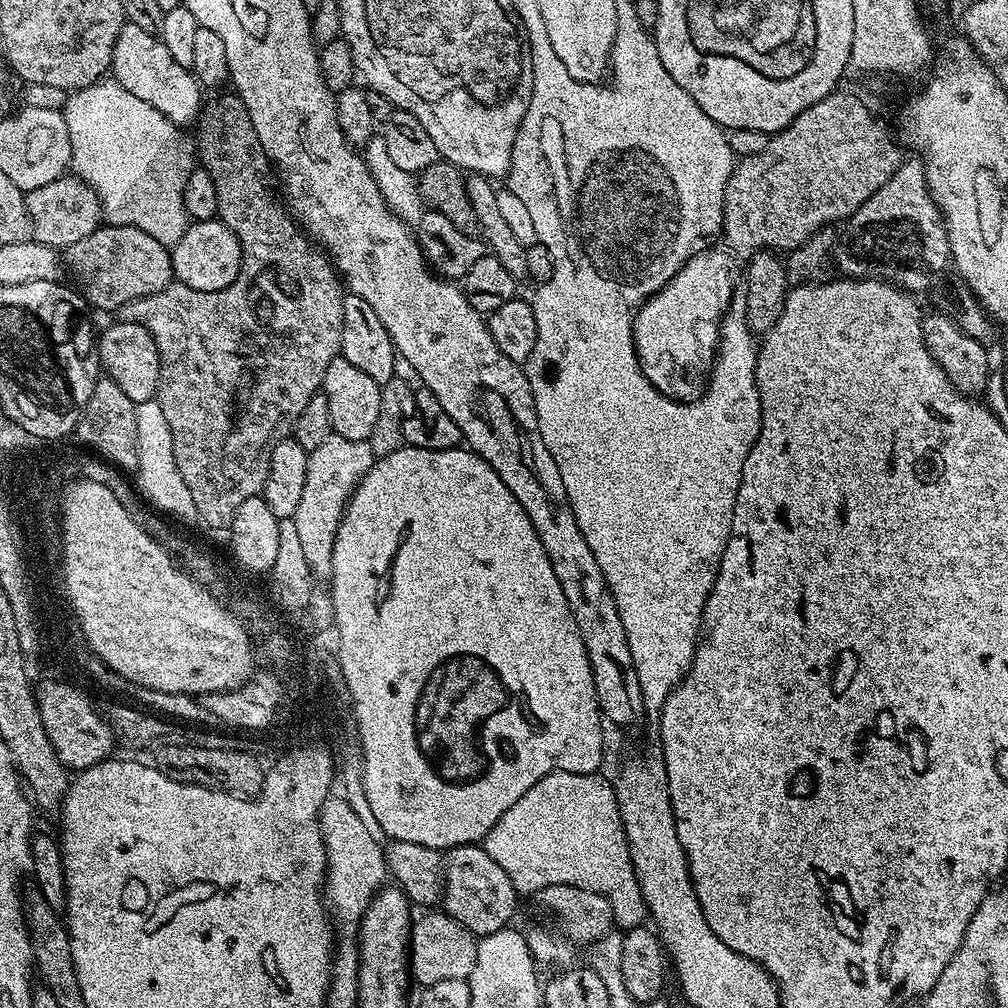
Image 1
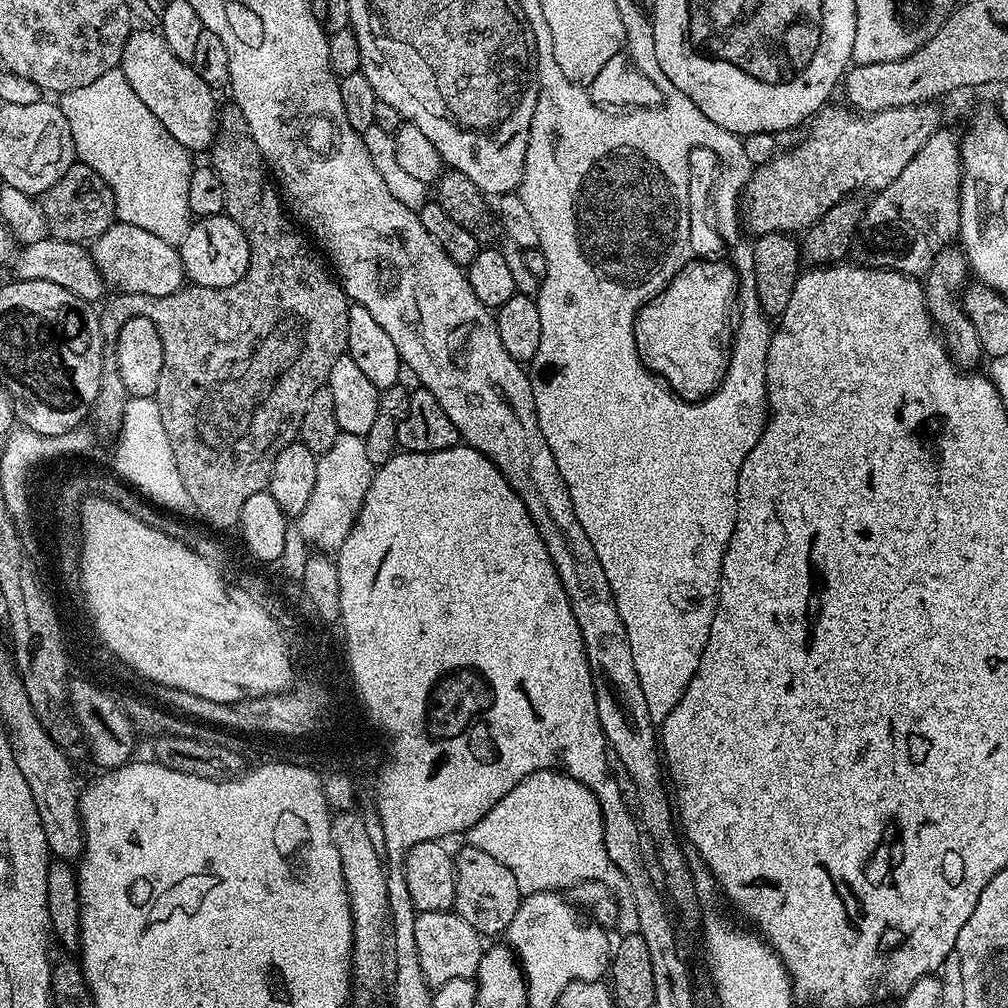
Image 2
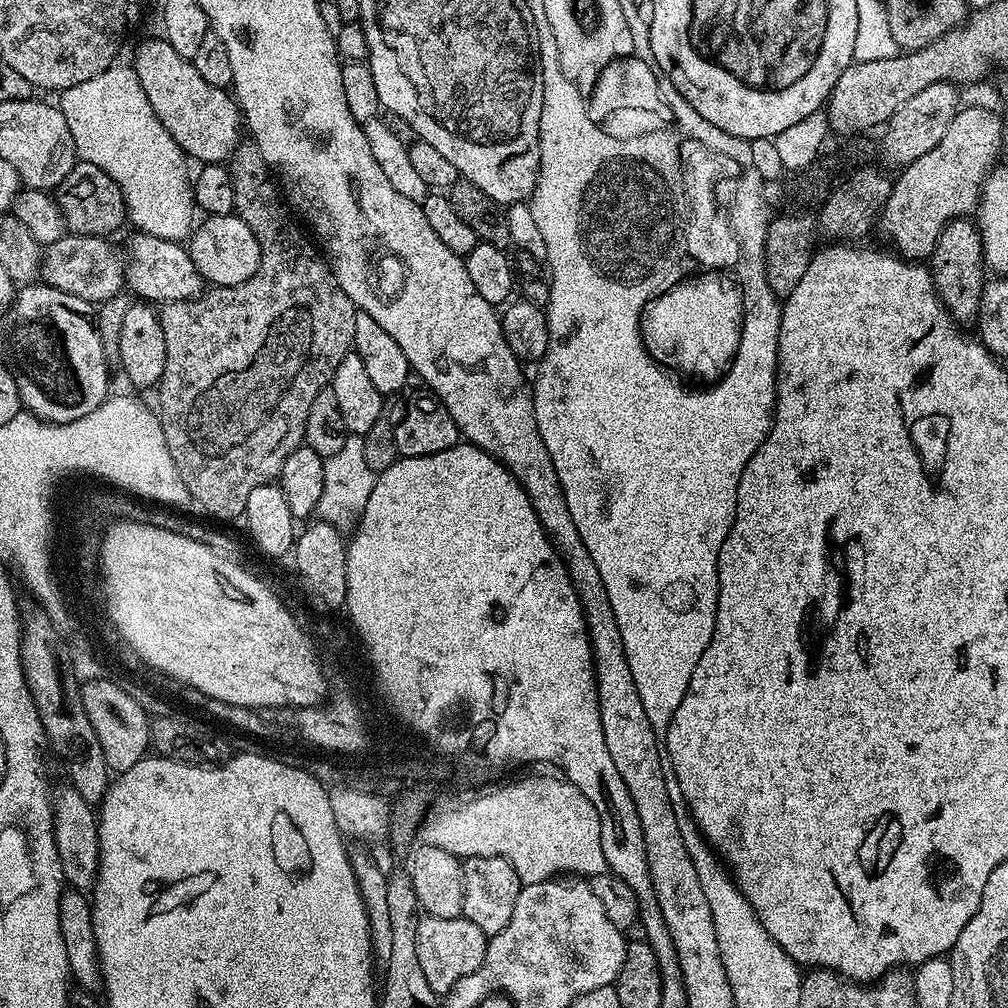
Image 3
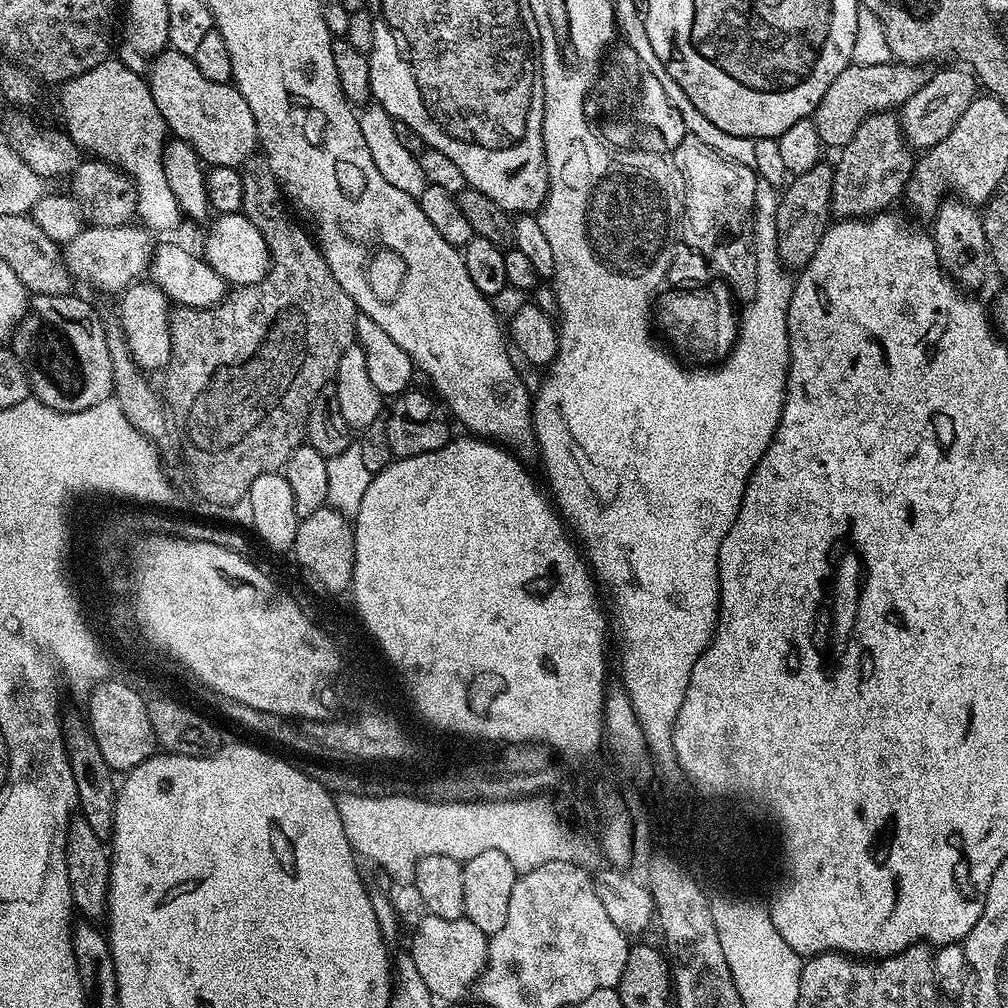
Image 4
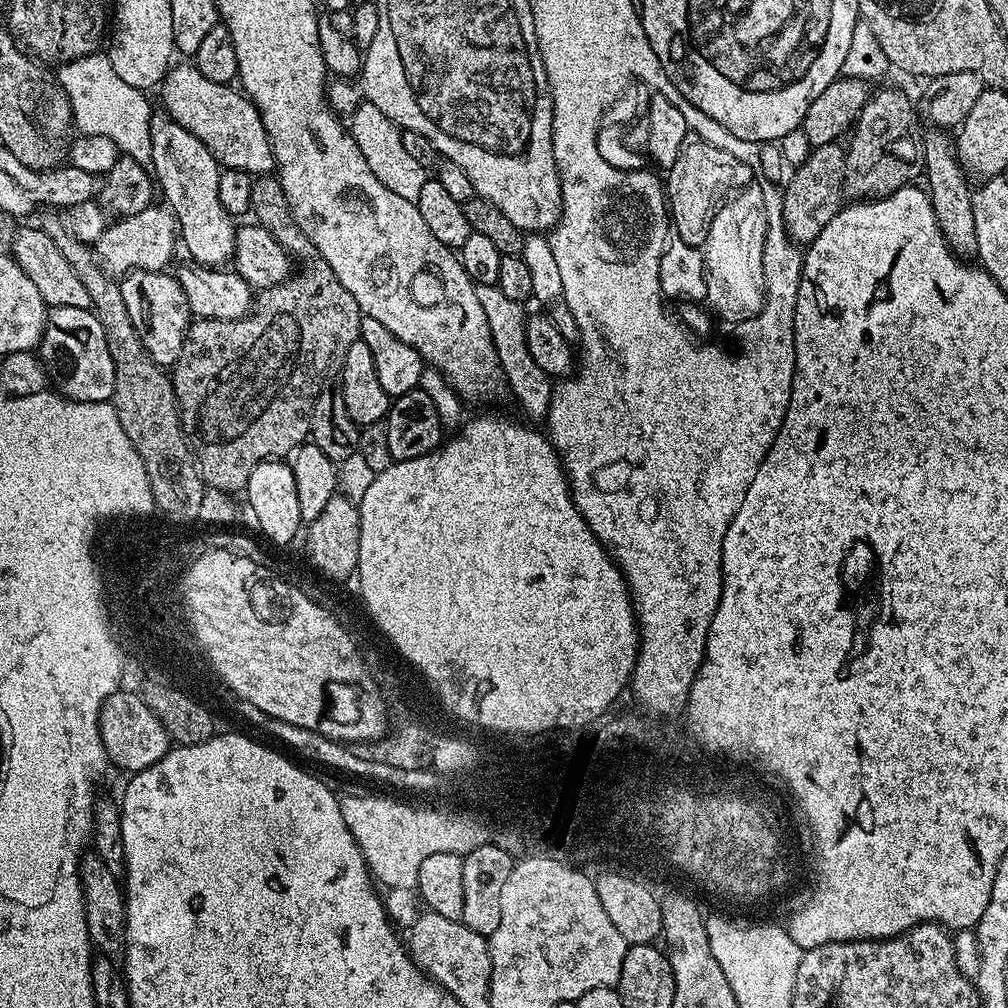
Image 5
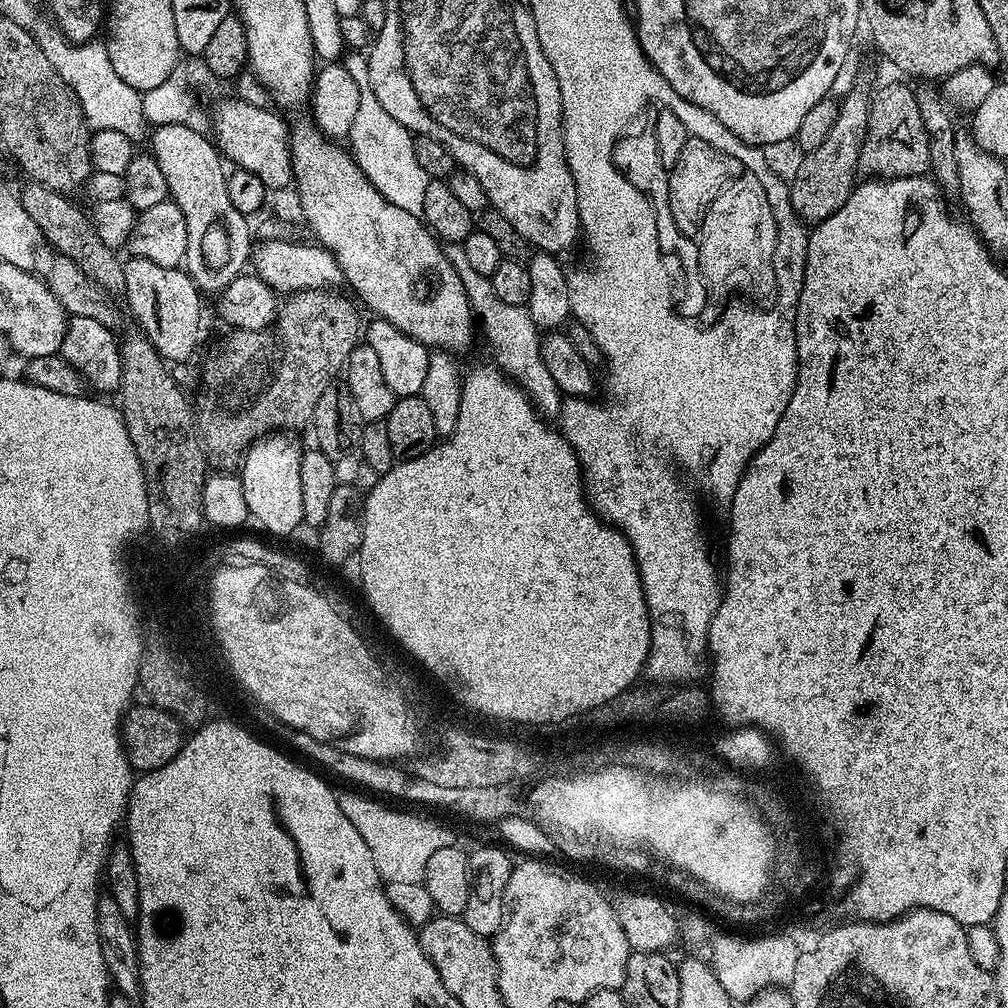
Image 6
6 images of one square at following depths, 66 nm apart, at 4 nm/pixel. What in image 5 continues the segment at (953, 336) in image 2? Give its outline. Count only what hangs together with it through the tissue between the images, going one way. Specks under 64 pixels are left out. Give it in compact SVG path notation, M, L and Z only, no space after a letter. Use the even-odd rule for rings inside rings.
M928 130L923 133L922 139L924 142L924 176L926 181L928 180L926 188L932 197L934 218L955 256L975 257L978 250L978 237L974 232L972 188L970 183L968 184L969 177L956 158L953 137L944 130Z

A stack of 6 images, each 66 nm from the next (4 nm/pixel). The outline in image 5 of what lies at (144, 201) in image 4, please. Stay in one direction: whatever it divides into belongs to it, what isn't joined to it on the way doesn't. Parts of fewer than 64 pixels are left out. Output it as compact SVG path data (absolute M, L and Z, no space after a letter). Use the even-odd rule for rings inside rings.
M93 54L81 60L69 60L68 63L59 65L58 79L70 98L72 123L77 133L84 132L85 137L101 135L102 138L110 138L123 155L134 158L142 165L149 163L151 158L150 130L154 109L148 105L146 98L148 96L143 91L118 78L117 71L111 65L107 54Z

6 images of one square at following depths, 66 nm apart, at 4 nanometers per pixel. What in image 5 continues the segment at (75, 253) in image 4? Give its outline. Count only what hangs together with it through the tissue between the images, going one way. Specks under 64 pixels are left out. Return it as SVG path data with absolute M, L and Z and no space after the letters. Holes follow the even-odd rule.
M153 206L142 210L142 214L126 216L111 223L99 240L95 241L94 252L104 271L120 278L136 270L165 271L176 252L176 244L178 248L176 218L167 207Z

